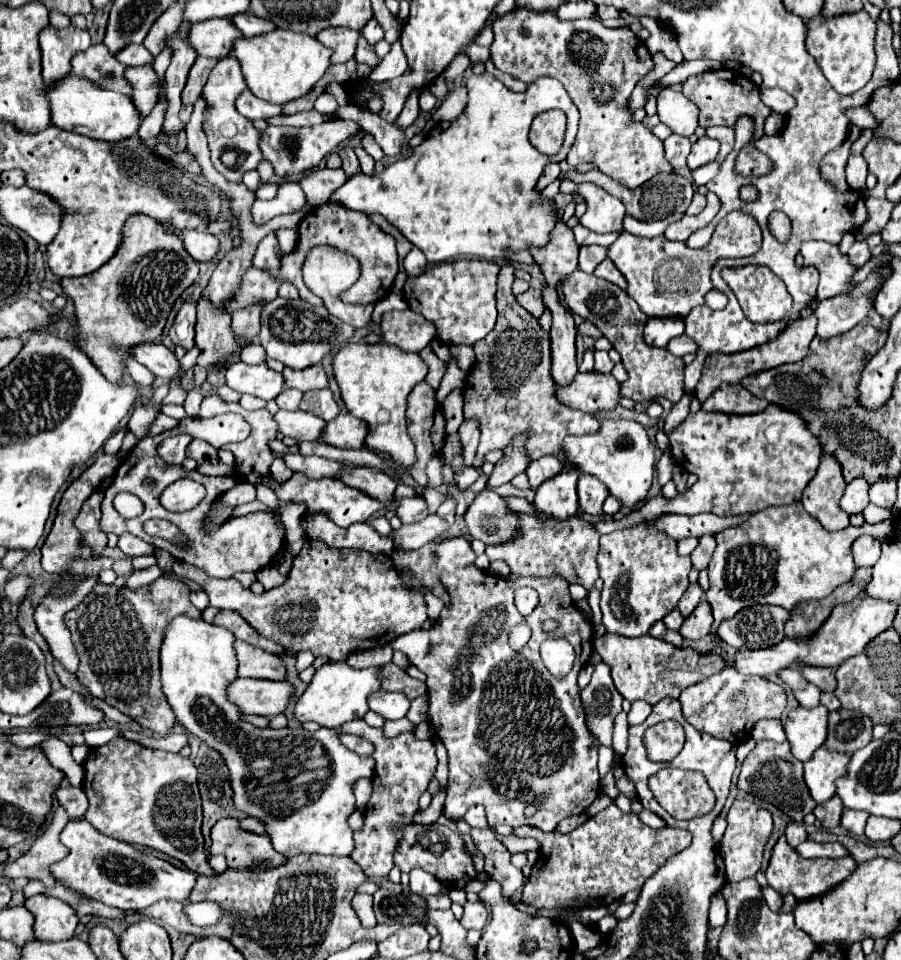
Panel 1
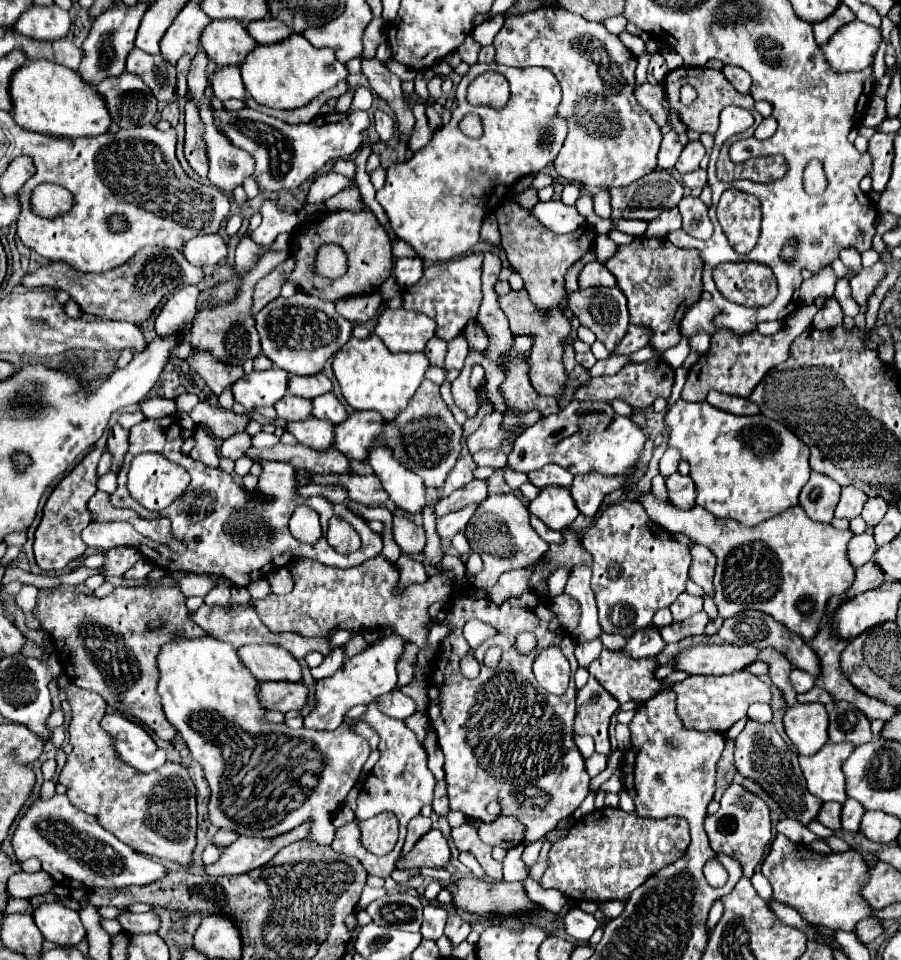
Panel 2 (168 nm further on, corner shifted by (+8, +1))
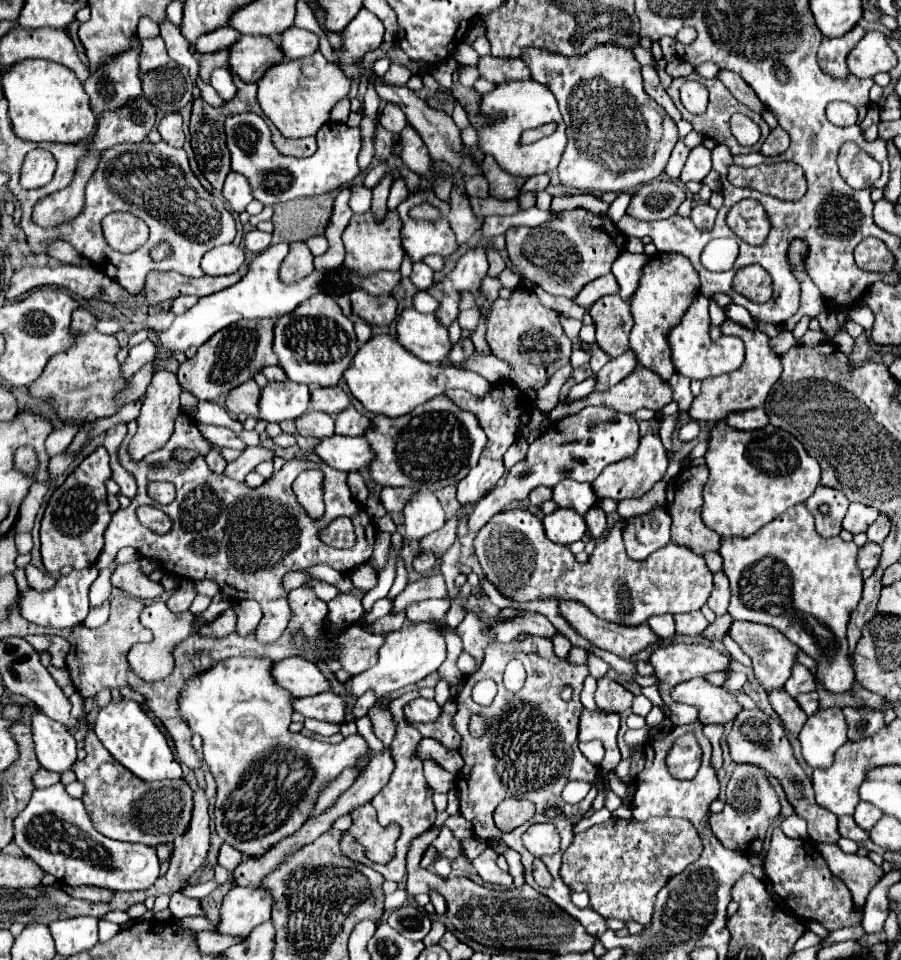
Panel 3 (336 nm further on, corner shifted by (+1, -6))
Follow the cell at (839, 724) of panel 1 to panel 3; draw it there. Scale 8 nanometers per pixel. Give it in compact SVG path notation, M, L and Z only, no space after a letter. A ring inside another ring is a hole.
M844 709L846 721L848 721L848 739L860 741L868 735L876 735L884 727L884 713L876 709Z

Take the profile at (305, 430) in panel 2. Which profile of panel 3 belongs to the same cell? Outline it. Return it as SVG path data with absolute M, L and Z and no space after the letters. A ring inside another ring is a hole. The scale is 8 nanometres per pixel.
M332 435L332 437L320 441L320 445L316 447L316 453L332 469L338 469L344 473L362 471L374 459L374 453L372 453L366 437Z

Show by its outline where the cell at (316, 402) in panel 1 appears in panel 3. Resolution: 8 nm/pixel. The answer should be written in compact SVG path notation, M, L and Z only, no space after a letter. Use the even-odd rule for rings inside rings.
M348 407L348 411L342 411L340 415L336 415L338 435L364 435L368 425L370 425L370 419L358 413L354 407Z

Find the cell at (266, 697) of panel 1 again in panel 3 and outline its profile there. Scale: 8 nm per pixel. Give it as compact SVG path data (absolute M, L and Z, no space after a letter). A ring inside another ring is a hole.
M328 691L328 693L308 697L308 699L294 699L294 711L302 713L304 717L342 725L344 715L346 715L346 699L344 695L336 695Z

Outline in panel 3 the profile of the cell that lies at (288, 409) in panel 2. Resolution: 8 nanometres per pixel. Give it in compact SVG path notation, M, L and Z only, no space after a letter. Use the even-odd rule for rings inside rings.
M308 411L308 415L304 415L304 419L296 421L298 433L304 437L330 437L334 435L334 417L332 415L324 415L320 411Z

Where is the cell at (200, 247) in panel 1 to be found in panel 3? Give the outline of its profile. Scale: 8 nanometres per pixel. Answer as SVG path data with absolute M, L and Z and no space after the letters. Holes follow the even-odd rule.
M232 243L220 245L204 255L202 271L206 275L230 275L230 273L236 273L240 269L244 259L246 259L244 249L240 249Z

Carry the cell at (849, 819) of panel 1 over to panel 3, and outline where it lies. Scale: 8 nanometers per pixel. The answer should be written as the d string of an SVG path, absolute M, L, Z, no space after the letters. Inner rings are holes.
M862 801L862 803L856 807L854 821L856 821L860 827L864 827L866 831L870 831L870 829L878 823L878 819L880 819L882 815L884 815L884 813L882 813L878 807L874 807L874 805L868 803L868 801Z

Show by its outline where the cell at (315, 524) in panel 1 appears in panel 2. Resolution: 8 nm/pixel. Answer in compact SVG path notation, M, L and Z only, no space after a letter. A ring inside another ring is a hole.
M171 416L159 418L159 420L143 420L141 424L131 428L129 450L125 454L123 468L117 474L119 486L117 486L117 492L111 494L111 504L119 506L119 508L131 508L135 512L147 512L129 496L129 492L125 488L129 464L137 454L157 452L157 454L163 454L165 458L173 460L175 464L183 464L185 470L191 474L191 484L185 490L185 496L181 496L181 500L177 500L175 506L169 506L167 512L159 512L159 514L167 516L173 522L173 532L177 538L187 540L187 550L183 554L175 554L175 552L167 550L165 546L159 546L157 542L149 542L127 522L93 522L93 524L89 524L81 532L81 538L87 546L101 546L105 550L115 548L115 546L133 546L133 548L141 550L141 554L149 562L153 562L155 566L161 566L165 570L171 570L171 572L173 570L213 572L219 576L227 576L235 586L249 586L253 580L263 578L273 568L285 566L289 560L301 558L301 556L319 560L327 566L349 568L349 566L363 564L365 560L381 554L381 548L383 548L381 534L373 532L367 526L367 522L363 518L359 518L357 514L353 514L347 506L343 506L343 504L335 506L321 496L313 496L307 500L297 498L295 496L295 468L291 464L263 460L263 470L261 470L263 476L259 480L263 482L263 478L273 478L273 484L271 484L269 492L265 492L265 488L261 488L257 496L247 498L247 494L243 494L243 490L239 486L235 486L235 482L231 480L231 476L227 472L223 472L219 468L209 468L201 462L191 460L189 456L183 456L181 440L177 440L177 432L179 432L179 422ZM301 504L313 508L321 516L323 530L333 516L339 516L341 520L349 522L361 536L361 548L351 554L339 554L329 546L327 536L323 536L317 544L305 544L305 542L295 540L289 532L287 522L289 522L291 514L295 512L295 508Z

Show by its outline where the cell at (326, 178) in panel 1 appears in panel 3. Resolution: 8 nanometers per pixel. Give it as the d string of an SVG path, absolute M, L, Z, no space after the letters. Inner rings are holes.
M352 187L352 199L350 199L350 207L354 213L366 213L370 209L370 195L372 191L366 187Z

